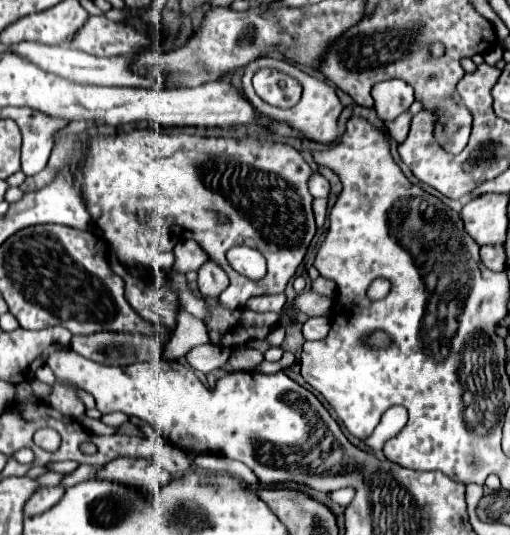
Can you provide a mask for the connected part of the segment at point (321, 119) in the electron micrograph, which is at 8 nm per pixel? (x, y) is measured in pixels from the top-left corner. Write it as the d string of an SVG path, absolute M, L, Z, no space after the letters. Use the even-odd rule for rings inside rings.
M258 57L256 61L248 63L248 65L244 67L244 93L246 93L246 97L252 101L252 105L254 105L260 113L266 113L266 115L272 117L272 119L288 121L290 125L294 125L294 129L300 129L304 135L308 135L310 139L314 139L314 141L318 141L318 143L332 145L332 143L336 141L336 137L338 137L338 117L340 117L344 105L342 105L340 97L336 95L336 89L330 87L324 79L320 79L320 77L316 77L316 75L310 75L310 73L304 73L300 67L296 67L294 63L290 63L290 61L286 61L286 59L280 59L280 57ZM260 67L272 67L272 69L278 69L278 71L284 71L284 73L296 77L296 79L302 83L302 87L304 87L302 99L300 99L294 107L290 107L290 109L278 109L278 107L268 105L266 101L262 101L262 99L254 93L254 89L252 89L252 71L256 71L256 69L260 69Z

